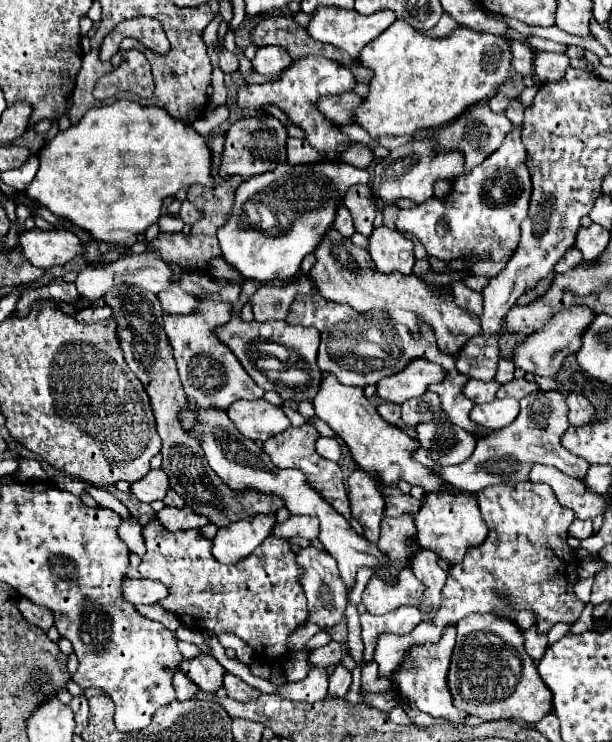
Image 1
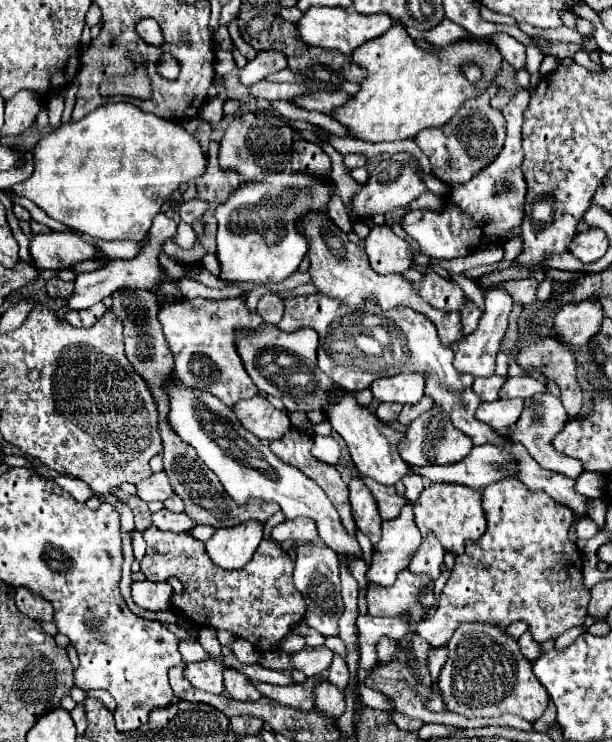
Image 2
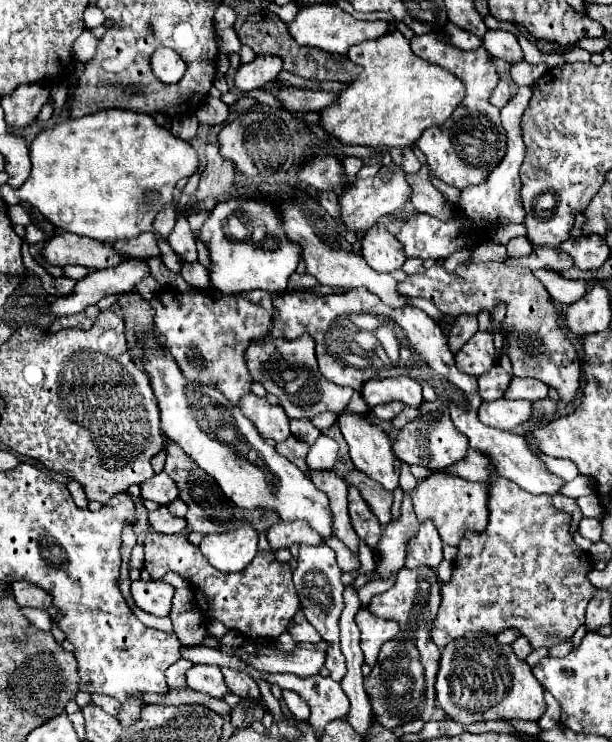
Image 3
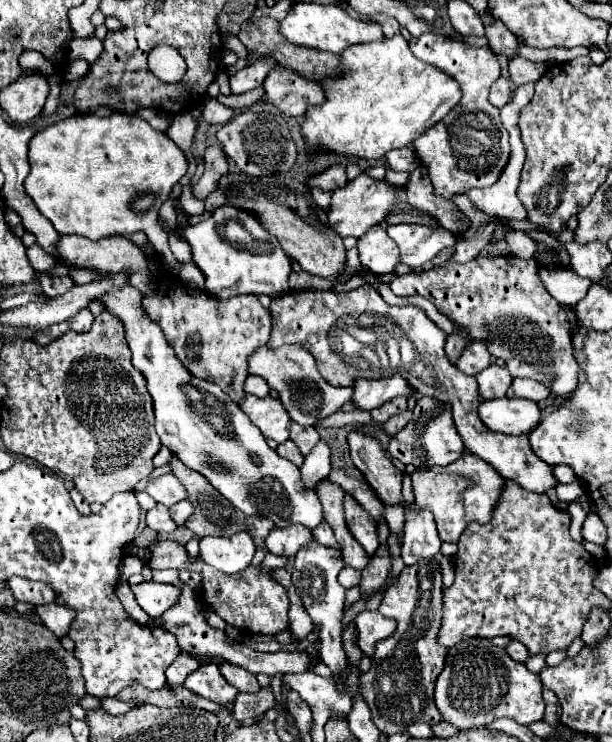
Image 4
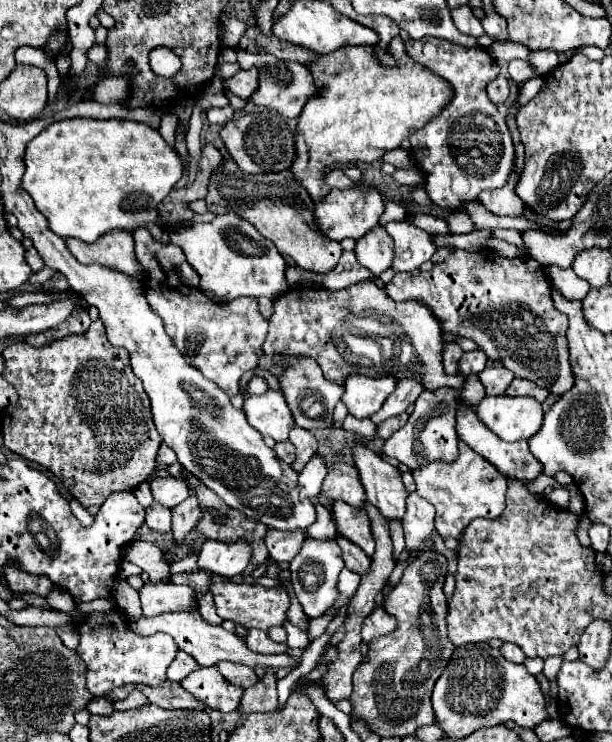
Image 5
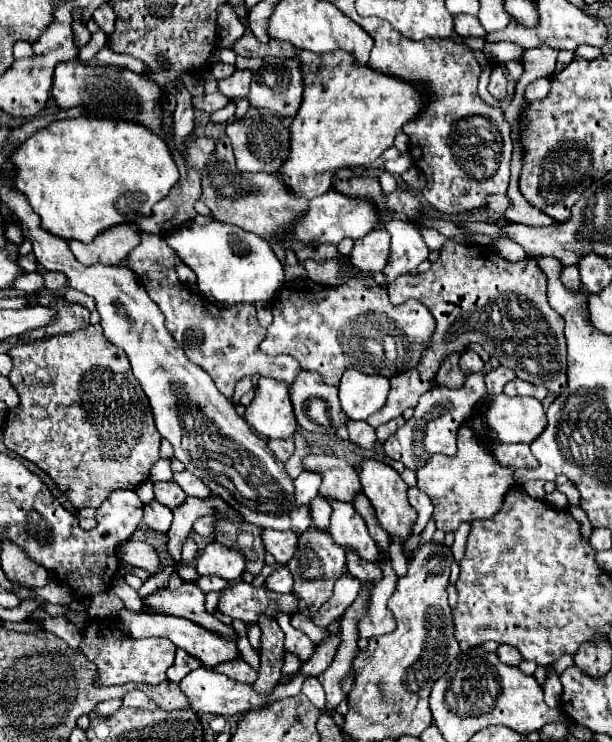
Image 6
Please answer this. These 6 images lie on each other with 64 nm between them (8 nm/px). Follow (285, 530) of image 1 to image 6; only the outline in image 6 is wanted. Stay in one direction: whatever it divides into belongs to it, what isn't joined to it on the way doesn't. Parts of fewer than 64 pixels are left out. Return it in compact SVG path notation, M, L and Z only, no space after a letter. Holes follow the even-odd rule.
M262 530L264 548L276 558L278 564L288 564L288 560L296 552L298 534L296 532L280 532L280 530Z

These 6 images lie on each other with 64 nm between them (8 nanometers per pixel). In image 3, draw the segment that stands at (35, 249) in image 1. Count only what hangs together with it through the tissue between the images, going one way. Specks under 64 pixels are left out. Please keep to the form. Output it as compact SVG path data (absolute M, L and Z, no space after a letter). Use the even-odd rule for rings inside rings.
M68 232L50 238L50 242L46 242L42 248L42 256L48 264L54 266L80 264L88 266L90 270L104 270L124 262L124 256L114 250L114 244Z

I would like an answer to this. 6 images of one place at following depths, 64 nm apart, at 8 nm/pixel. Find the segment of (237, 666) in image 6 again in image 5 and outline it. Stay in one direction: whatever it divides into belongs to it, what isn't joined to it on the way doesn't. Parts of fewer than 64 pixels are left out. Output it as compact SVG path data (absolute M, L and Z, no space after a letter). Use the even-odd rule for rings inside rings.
M220 662L216 664L216 668L220 670L222 676L226 676L228 682L242 686L242 688L250 688L258 682L258 676L252 668L248 668L246 664L232 664L232 662Z

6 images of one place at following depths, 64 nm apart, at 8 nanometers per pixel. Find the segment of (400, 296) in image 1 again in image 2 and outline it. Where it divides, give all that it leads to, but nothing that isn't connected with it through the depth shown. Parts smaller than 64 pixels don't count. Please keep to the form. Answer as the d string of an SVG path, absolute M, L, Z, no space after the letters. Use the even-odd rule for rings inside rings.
M308 212L308 216L300 218L298 228L300 228L300 232L304 232L304 236L308 236L308 244L310 244L308 246L308 258L310 258L310 270L308 272L312 276L312 284L322 294L332 296L332 298L340 298L342 302L346 302L350 306L360 306L370 296L374 296L376 302L384 310L390 310L394 306L408 306L408 308L414 308L418 312L424 312L434 322L444 346L452 346L454 342L458 342L462 338L458 312L444 312L444 310L432 308L412 288L414 284L408 282L400 274L384 274L384 276L376 274L368 264L366 252L360 246L352 244L348 240L348 236L340 228L336 228L336 224L328 218L328 214Z

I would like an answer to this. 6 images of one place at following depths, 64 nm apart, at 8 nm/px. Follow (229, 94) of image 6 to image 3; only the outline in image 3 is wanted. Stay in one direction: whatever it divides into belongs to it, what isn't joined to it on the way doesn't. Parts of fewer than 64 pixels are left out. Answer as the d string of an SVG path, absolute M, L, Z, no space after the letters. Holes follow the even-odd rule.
M260 54L256 56L254 62L240 66L236 76L234 76L234 86L240 92L248 92L254 88L262 88L266 82L270 82L272 78L276 78L282 70L282 60L278 56L270 56L270 54Z

